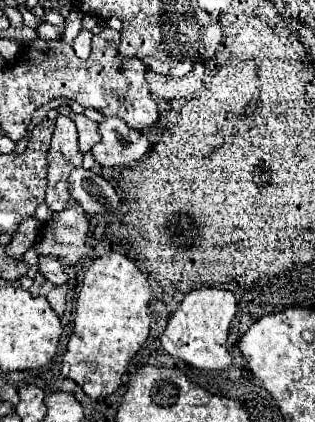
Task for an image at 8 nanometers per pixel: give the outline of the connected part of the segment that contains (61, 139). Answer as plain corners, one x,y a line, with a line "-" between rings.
58,116
52,144
48,152
48,190
46,204
52,212
62,212
68,208
68,200
72,198
66,188
66,180
74,168
82,166
82,152
78,150
78,134
76,126
70,118

